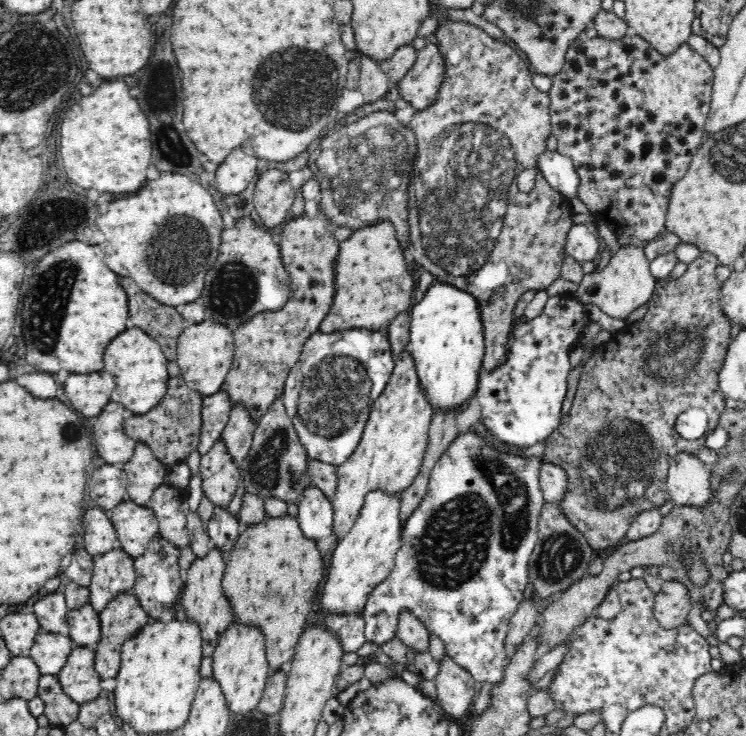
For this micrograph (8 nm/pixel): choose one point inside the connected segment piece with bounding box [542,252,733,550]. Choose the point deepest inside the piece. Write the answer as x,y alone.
616,442

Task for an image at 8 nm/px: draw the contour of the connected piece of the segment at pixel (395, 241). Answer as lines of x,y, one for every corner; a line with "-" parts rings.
384,220
374,225
360,228
352,232
346,239
340,242
338,256
335,262
335,291
334,300
319,324
320,332
336,332
338,330
350,330
358,328
382,329
387,326
404,311
409,311
412,304
412,295
414,292
414,280
408,272
408,262
404,260
404,250
400,246
400,241
395,231
395,226

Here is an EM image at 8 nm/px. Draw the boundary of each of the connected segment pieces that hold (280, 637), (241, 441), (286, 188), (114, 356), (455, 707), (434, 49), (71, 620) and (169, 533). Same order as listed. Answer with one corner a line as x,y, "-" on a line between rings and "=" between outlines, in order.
288,514
284,518
266,516
259,524
239,534
228,554
222,580
224,594
233,614
242,624
257,626
265,639
265,657
272,670
292,662
306,616
316,600
318,584
324,578
324,566
314,541
304,537
298,520
=
241,404
232,406
221,439
234,463
244,459
251,449
256,424
=
268,169
257,176
254,183
254,206
263,226
274,228
287,222
288,210
296,198
288,173
282,169
=
130,328
126,334
118,336
106,350
104,354
104,370
114,374
114,380
116,380
116,392
112,392
112,400
124,404
124,406
132,411
134,415
146,414
150,412
157,404
160,404
160,400
164,398
168,388
168,370
166,364
169,360
162,352
161,346
151,336
148,336
147,332
144,332
140,328
=
448,654
440,660
440,670
434,678
437,703
451,720
462,720
476,696
476,680
=
432,39
417,52
417,60
408,74
398,83
401,98
411,103
416,111
424,110
435,100
444,83
446,64
439,47
=
88,602
80,608
69,610
67,614
69,638
80,647
96,650
101,640
101,620
99,612
=
160,485
147,505
159,521
159,533
174,546
189,546
187,518
191,512
186,502
186,490

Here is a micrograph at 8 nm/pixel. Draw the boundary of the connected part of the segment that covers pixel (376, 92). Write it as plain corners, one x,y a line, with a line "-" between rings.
364,53
362,54
360,64
360,83
358,90
363,94
363,100
366,103
376,102
382,97
386,97
388,90
393,87
392,81
384,73
381,65
368,59

